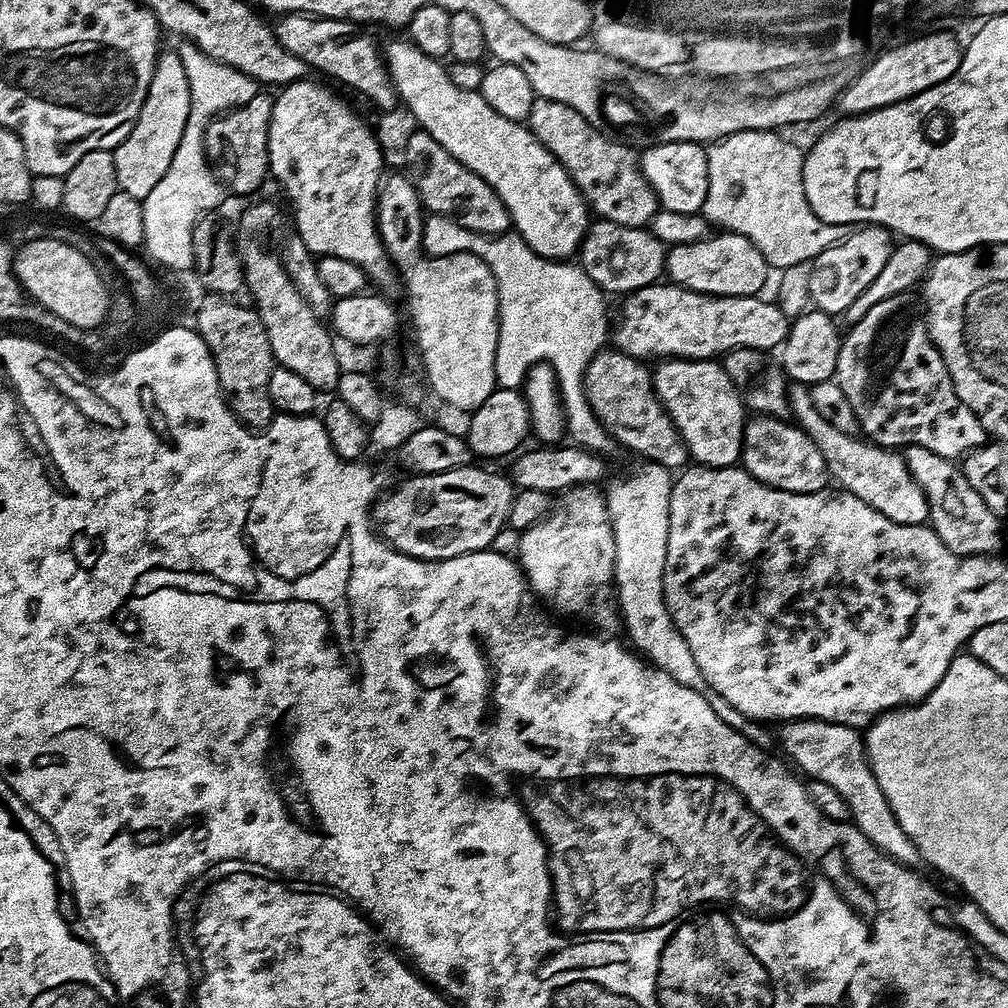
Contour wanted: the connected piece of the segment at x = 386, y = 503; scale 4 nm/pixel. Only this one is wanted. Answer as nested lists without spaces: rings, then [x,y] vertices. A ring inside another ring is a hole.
[[[469,466],[466,468],[455,468],[454,470],[446,470],[442,474],[419,474],[409,475],[409,480],[404,480],[396,489],[385,491],[383,495],[377,499],[376,503],[370,509],[371,519],[374,521],[374,528],[377,533],[387,543],[391,544],[396,551],[413,556],[419,560],[445,560],[446,558],[454,558],[462,554],[470,554],[471,552],[483,552],[491,549],[494,540],[494,534],[498,534],[501,528],[505,527],[506,521],[509,519],[509,512],[512,509],[512,501],[514,499],[514,485],[507,475],[499,476],[496,472],[487,472],[484,468],[476,468],[477,466]]]

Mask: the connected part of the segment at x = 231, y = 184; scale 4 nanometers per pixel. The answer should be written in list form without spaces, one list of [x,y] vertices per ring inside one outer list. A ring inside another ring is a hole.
[[[258,90],[250,102],[239,104],[230,112],[217,116],[211,120],[208,129],[204,131],[204,153],[208,156],[208,163],[212,165],[212,170],[216,174],[216,179],[224,185],[229,193],[236,196],[248,196],[251,192],[256,192],[267,181],[270,176],[268,166],[268,139],[270,138],[270,114],[272,113],[273,97],[267,96],[267,91]]]

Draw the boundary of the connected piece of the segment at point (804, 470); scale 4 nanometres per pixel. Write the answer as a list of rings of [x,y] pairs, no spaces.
[[[753,415],[744,425],[744,449],[740,460],[745,472],[755,480],[769,484],[771,488],[781,488],[787,492],[825,491],[830,477],[828,467],[822,458],[822,450],[799,426],[779,416]]]

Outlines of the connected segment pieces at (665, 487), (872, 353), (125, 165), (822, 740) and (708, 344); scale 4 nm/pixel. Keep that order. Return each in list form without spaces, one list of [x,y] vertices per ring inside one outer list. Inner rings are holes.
[[[641,463],[640,472],[620,480],[610,492],[610,511],[612,514],[612,533],[616,547],[616,574],[614,588],[620,594],[620,606],[624,610],[624,620],[628,626],[628,634],[632,638],[633,649],[655,668],[661,668],[674,682],[682,682],[682,686],[690,686],[706,702],[710,702],[710,710],[726,722],[736,732],[746,737],[753,735],[753,721],[748,720],[706,678],[702,678],[702,669],[694,659],[682,630],[678,630],[678,622],[672,616],[672,607],[668,605],[668,597],[664,594],[664,567],[666,566],[666,538],[670,530],[670,494],[672,493],[673,473],[661,464]]]
[[[904,296],[886,298],[870,306],[864,317],[851,325],[853,328],[840,341],[835,379],[842,386],[842,394],[846,394],[850,406],[854,406],[859,431],[871,443],[893,450],[913,444],[934,450],[934,454],[947,460],[959,461],[975,448],[985,447],[986,433],[982,422],[955,393],[946,362],[928,333],[927,319],[919,311],[916,313],[908,308],[906,301]]]
[[[161,51],[156,57],[156,69],[150,78],[142,110],[128,137],[112,152],[119,191],[143,201],[150,190],[162,182],[162,174],[170,170],[174,150],[178,150],[178,142],[182,142],[182,130],[186,130],[189,114],[190,82],[186,78],[186,66],[182,66],[179,51]]]
[[[794,720],[781,723],[779,728],[780,744],[785,754],[805,772],[808,780],[826,782],[826,786],[834,786],[834,790],[846,798],[851,823],[876,849],[900,864],[912,866],[920,860],[920,851],[902,830],[878,786],[878,778],[872,773],[857,729],[825,720]]]
[[[657,282],[640,288],[636,292],[627,293],[623,297],[624,305],[620,308],[620,325],[614,328],[614,344],[620,351],[630,354],[637,358],[649,358],[648,356],[656,356],[655,358],[679,358],[682,360],[711,360],[713,358],[723,357],[725,352],[734,350],[735,348],[759,348],[761,350],[776,350],[784,343],[784,339],[788,336],[789,317],[782,314],[782,310],[771,299],[764,300],[760,296],[707,296],[706,294],[698,294],[691,292],[685,288],[680,288],[677,284],[671,282]]]

